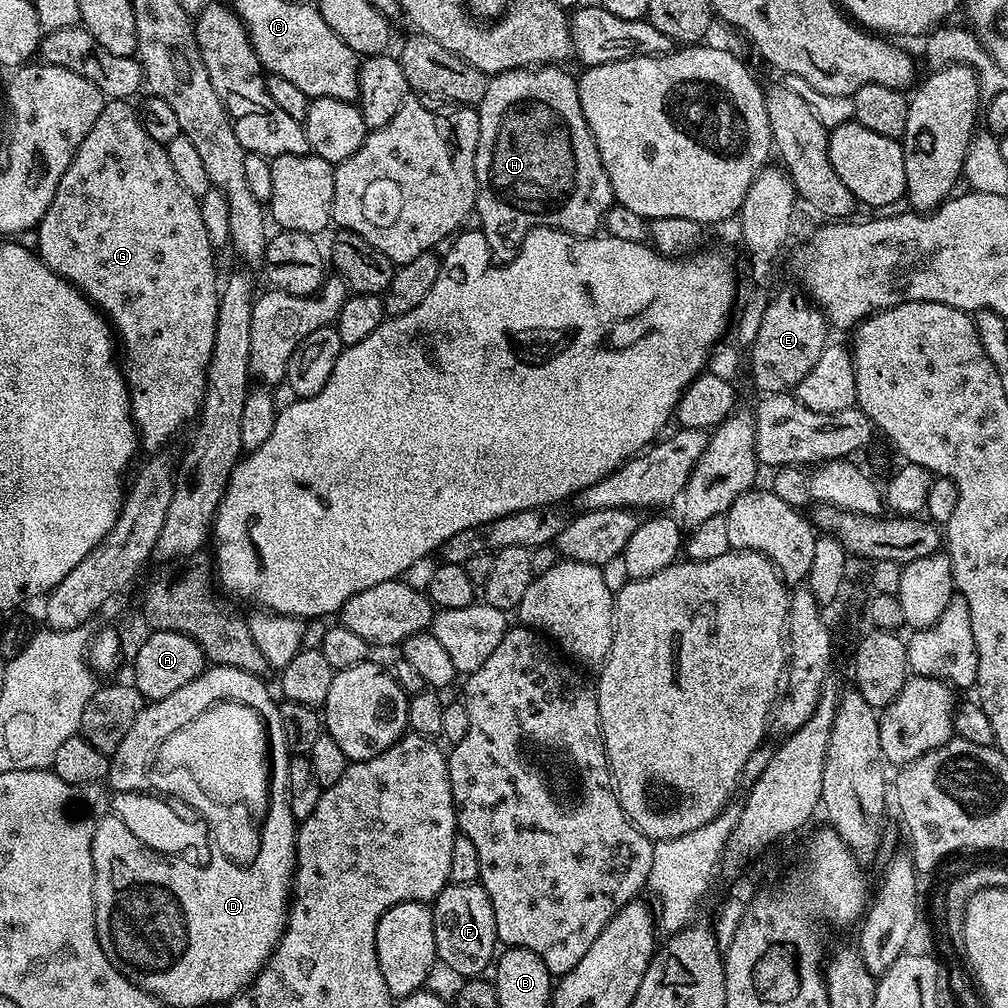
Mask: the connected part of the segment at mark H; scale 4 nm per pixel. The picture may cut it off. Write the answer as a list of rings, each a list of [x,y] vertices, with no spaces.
[[[533,66],[530,68],[515,68],[509,72],[495,73],[486,86],[486,94],[480,99],[478,111],[480,114],[480,133],[478,134],[478,150],[476,151],[476,206],[475,215],[480,215],[479,231],[483,232],[488,243],[489,253],[496,256],[497,261],[512,262],[520,253],[526,234],[536,228],[559,228],[572,236],[595,236],[601,231],[604,215],[612,209],[614,197],[610,178],[602,166],[602,158],[598,154],[598,146],[590,134],[590,126],[582,114],[582,102],[578,98],[578,80],[575,75],[563,72],[560,66]]]

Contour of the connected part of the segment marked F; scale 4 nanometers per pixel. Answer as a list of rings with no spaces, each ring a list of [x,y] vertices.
[[[449,882],[439,892],[431,905],[434,918],[434,946],[441,965],[445,964],[452,972],[457,972],[460,978],[476,978],[489,971],[494,957],[498,952],[496,939],[496,923],[494,922],[494,906],[490,906],[490,898],[481,884],[453,884]]]

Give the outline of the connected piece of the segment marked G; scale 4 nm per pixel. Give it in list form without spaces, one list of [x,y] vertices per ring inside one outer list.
[[[127,99],[108,100],[104,105],[102,114],[98,114],[98,122],[94,122],[94,126],[90,130],[90,134],[86,134],[86,138],[82,142],[82,146],[78,146],[76,157],[70,162],[70,166],[66,170],[66,174],[62,174],[62,178],[58,182],[58,190],[54,194],[54,198],[50,202],[50,206],[46,210],[46,214],[41,218],[39,224],[34,229],[34,237],[36,236],[36,244],[34,243],[35,251],[38,253],[45,266],[52,272],[57,272],[63,280],[69,280],[74,287],[79,288],[97,309],[106,317],[109,325],[114,329],[115,335],[118,337],[119,343],[122,345],[122,356],[128,359],[129,368],[126,368],[126,379],[128,381],[128,398],[132,405],[132,418],[136,421],[136,431],[138,433],[139,443],[142,445],[145,453],[156,454],[161,451],[160,448],[175,432],[180,432],[188,423],[191,425],[193,421],[200,415],[201,408],[204,407],[204,392],[208,389],[208,363],[212,357],[214,350],[214,336],[216,334],[216,319],[218,318],[218,302],[220,301],[220,293],[218,291],[218,276],[216,280],[216,256],[214,246],[210,242],[210,238],[206,234],[206,226],[202,222],[202,214],[200,213],[200,201],[197,197],[190,194],[190,190],[186,190],[186,186],[182,186],[182,182],[178,182],[178,174],[174,174],[174,166],[170,166],[170,158],[168,157],[168,149],[163,144],[154,142],[154,138],[150,138],[150,134],[146,134],[146,130],[140,121],[139,111],[135,107],[132,108],[131,103]]]

